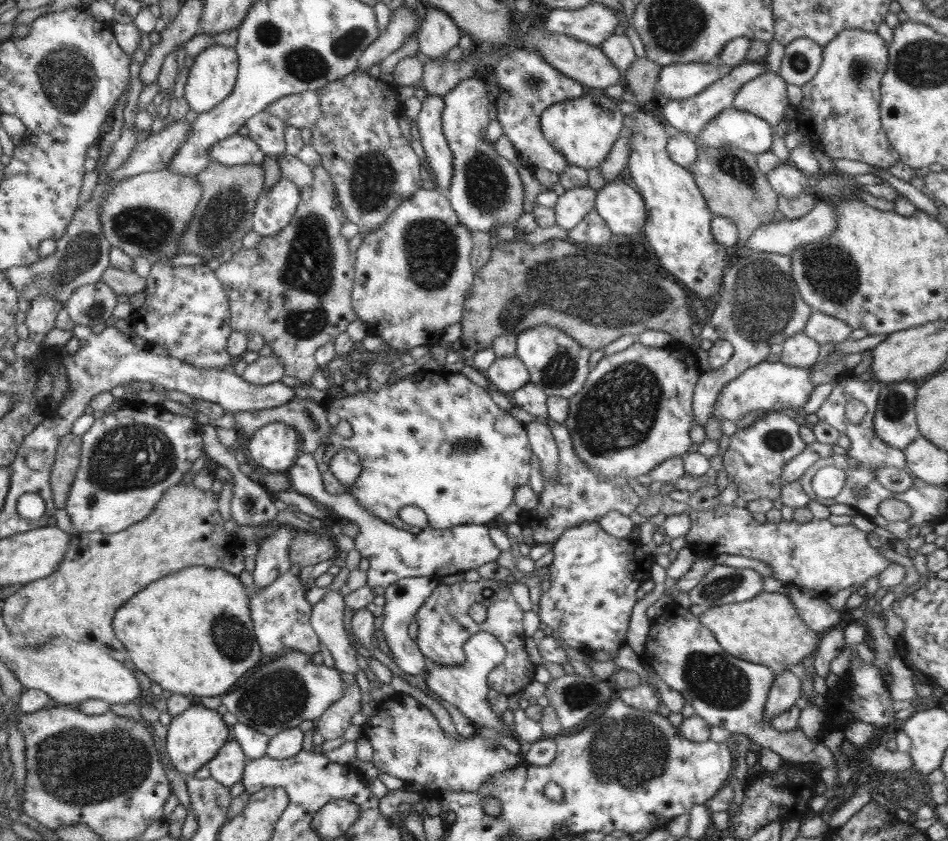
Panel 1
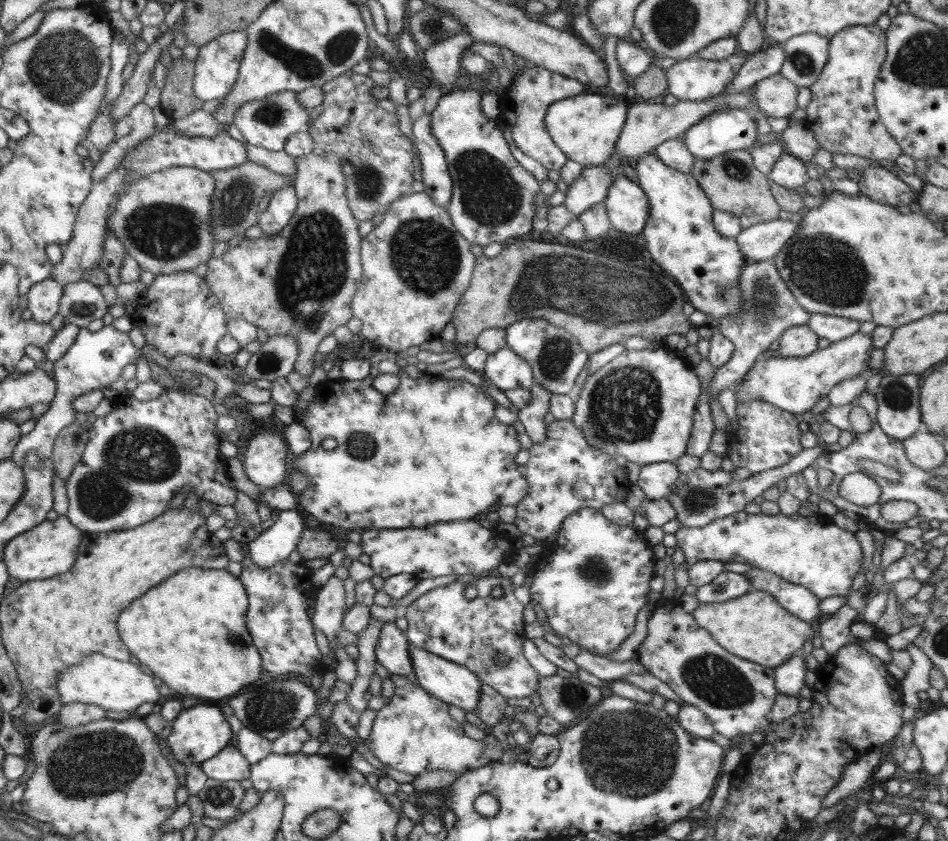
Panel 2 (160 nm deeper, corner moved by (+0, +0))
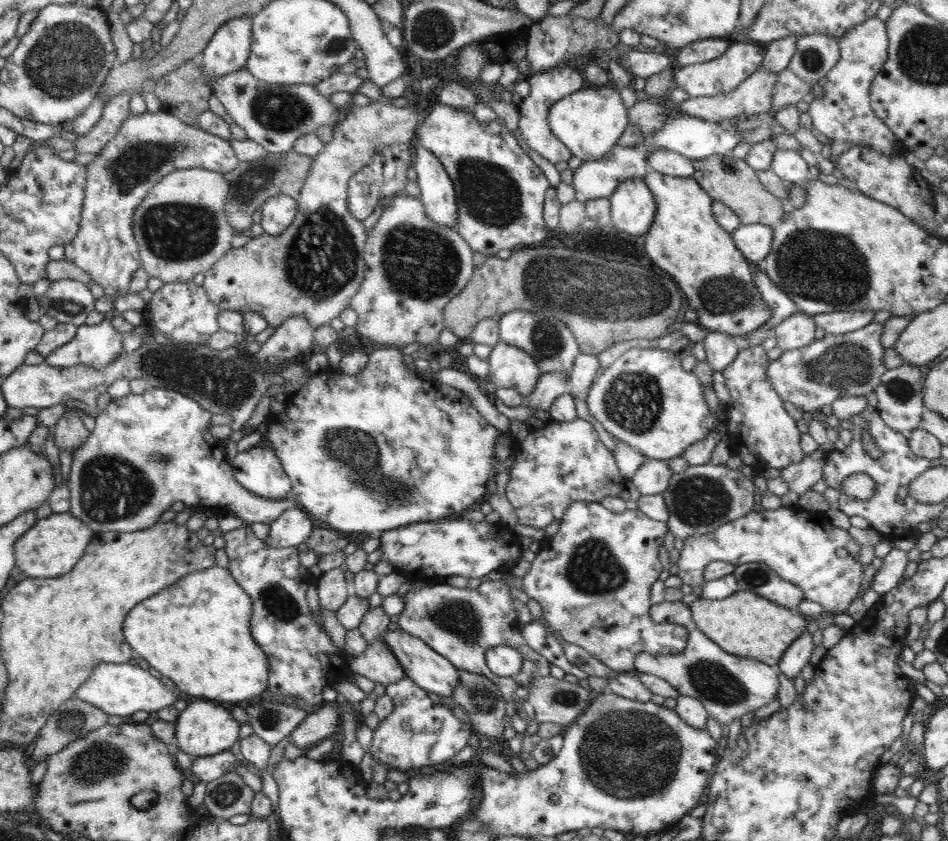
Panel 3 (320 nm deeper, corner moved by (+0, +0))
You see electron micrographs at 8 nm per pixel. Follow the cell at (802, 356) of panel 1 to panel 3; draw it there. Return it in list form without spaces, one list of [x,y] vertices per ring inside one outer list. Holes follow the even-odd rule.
[[[794,313],[782,322],[774,330],[777,340],[777,347],[782,351],[801,349],[808,346],[816,336],[814,331],[817,328],[813,317],[805,313]]]

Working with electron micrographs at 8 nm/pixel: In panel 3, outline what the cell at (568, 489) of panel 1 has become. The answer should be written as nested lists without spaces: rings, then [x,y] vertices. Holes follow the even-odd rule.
[[[579,417],[572,422],[550,420],[538,429],[529,426],[528,436],[523,441],[513,441],[511,452],[515,462],[505,471],[504,478],[508,482],[506,497],[518,523],[537,530],[544,530],[552,522],[562,520],[572,502],[602,502],[604,498],[619,497],[628,482],[620,475],[613,453],[598,439],[594,427]]]

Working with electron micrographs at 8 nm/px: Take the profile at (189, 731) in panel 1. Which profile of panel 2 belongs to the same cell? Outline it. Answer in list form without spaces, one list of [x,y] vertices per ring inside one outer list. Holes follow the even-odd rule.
[[[198,704],[198,706],[182,709],[182,712],[170,722],[170,726],[172,731],[168,736],[167,745],[172,750],[174,760],[186,766],[200,765],[201,762],[214,758],[222,748],[228,746],[232,738],[230,725],[220,710],[220,706],[212,708],[212,706]]]

